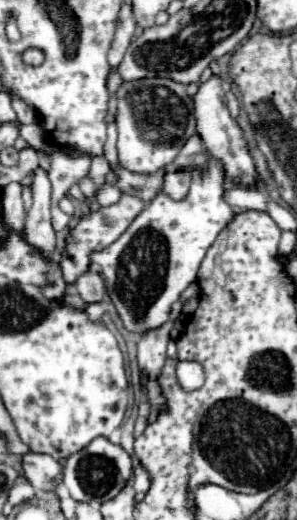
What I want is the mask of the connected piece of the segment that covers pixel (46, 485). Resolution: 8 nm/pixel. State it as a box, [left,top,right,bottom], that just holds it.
[22,453,60,491]

